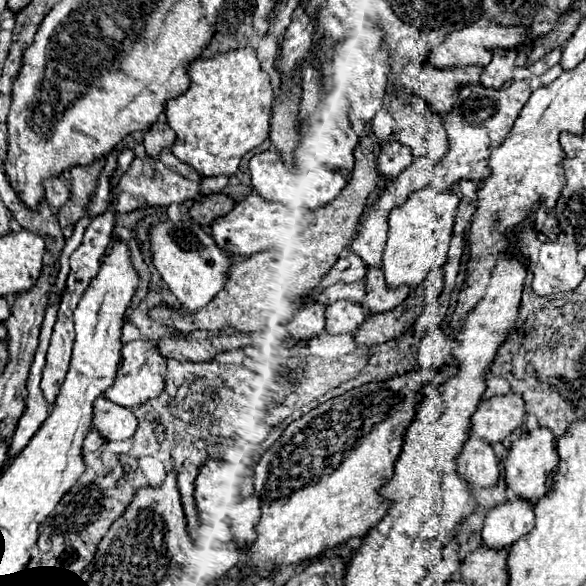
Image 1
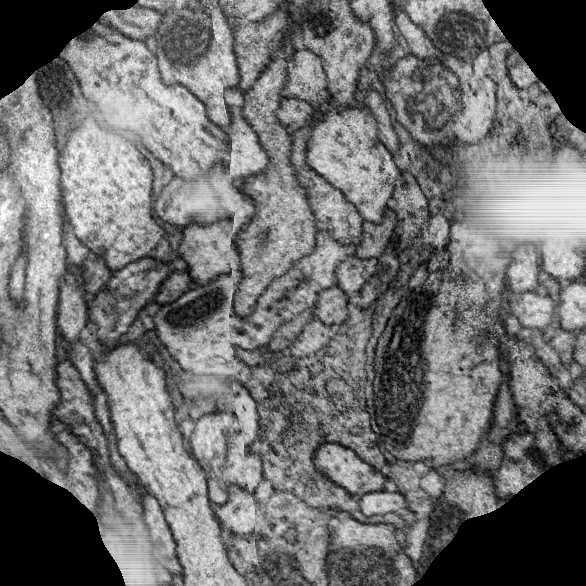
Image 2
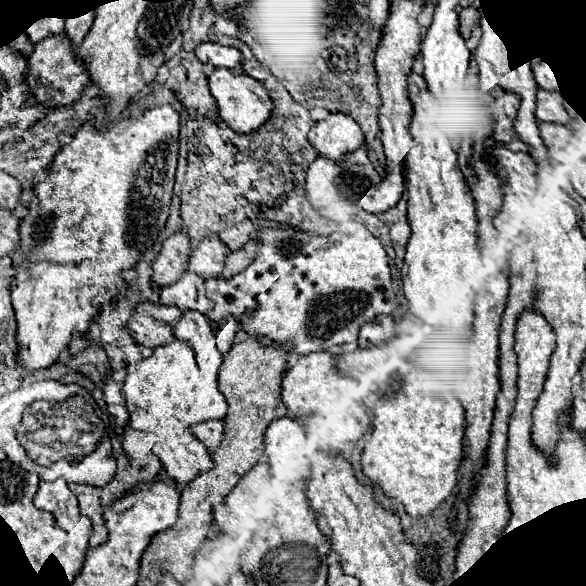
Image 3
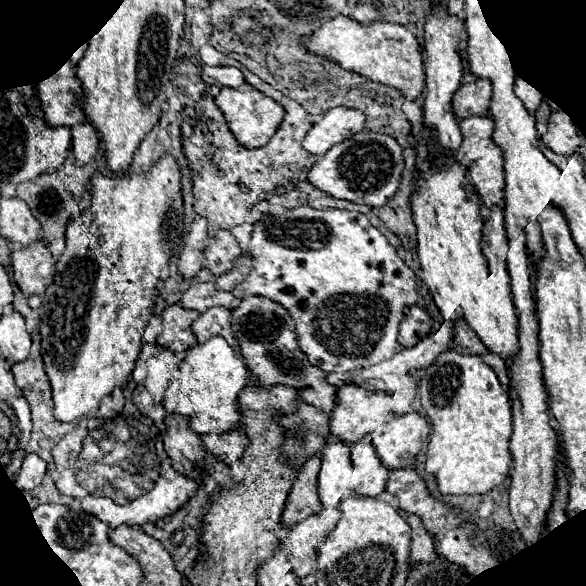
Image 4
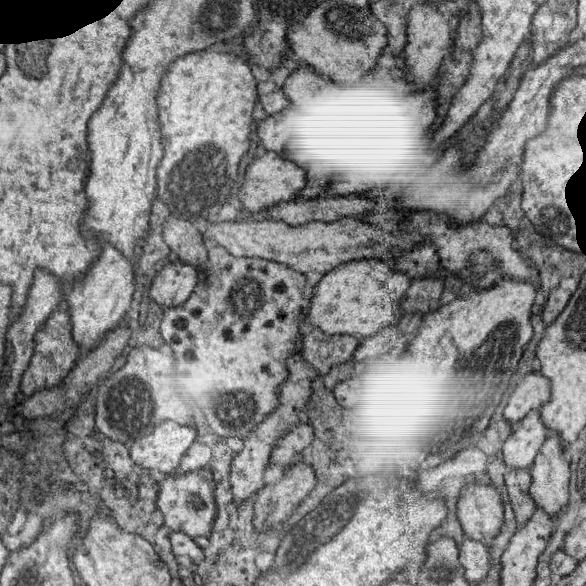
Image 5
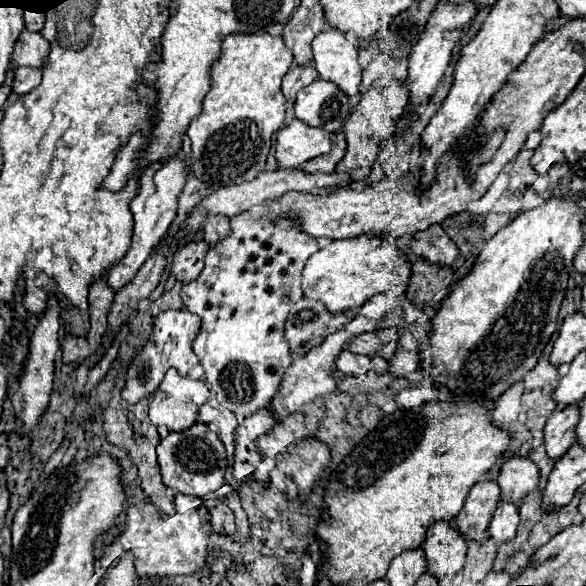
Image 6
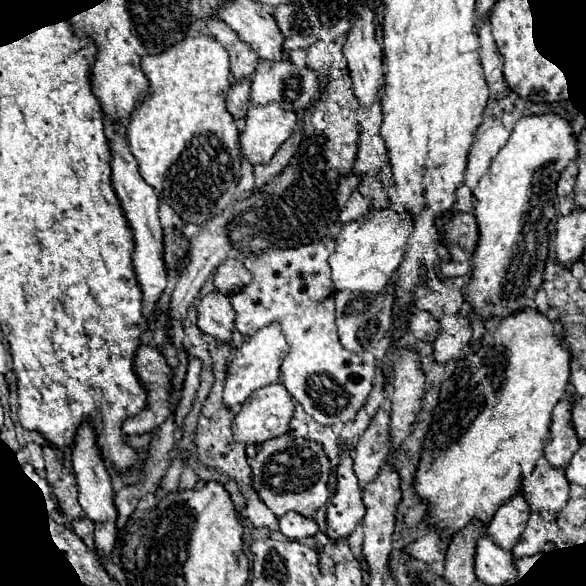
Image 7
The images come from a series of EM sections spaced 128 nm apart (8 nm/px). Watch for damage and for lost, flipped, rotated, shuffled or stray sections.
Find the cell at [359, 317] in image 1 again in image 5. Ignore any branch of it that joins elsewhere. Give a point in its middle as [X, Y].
[350, 394]

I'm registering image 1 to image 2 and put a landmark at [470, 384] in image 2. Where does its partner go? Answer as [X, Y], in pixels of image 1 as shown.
[375, 486]

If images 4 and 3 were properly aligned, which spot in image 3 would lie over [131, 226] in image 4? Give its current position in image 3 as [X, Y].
[102, 194]

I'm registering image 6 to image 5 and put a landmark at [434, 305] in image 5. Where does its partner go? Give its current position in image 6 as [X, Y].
[439, 276]

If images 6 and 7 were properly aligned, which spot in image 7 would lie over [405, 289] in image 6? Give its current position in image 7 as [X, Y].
[428, 238]

